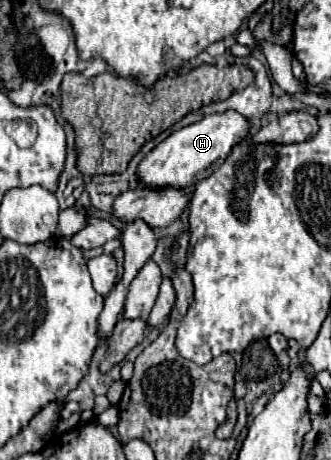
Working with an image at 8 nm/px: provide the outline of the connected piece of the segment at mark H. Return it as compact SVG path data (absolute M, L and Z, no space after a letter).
M237 111L205 115L197 123L173 131L139 163L139 183L145 187L191 187L207 179L219 167L219 159L223 163L229 151L249 137L249 129L251 121Z

